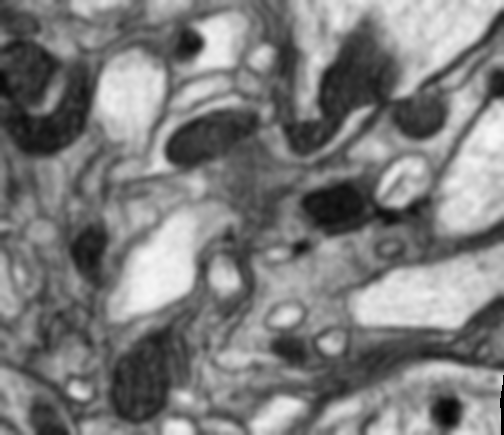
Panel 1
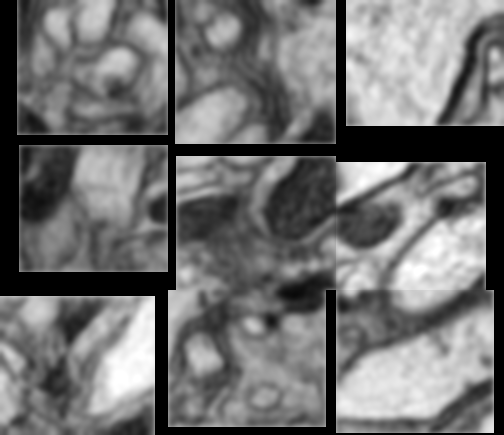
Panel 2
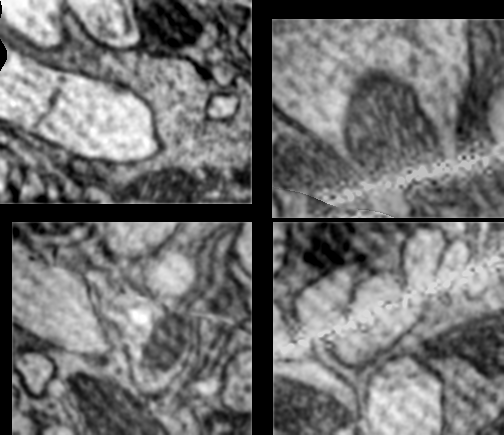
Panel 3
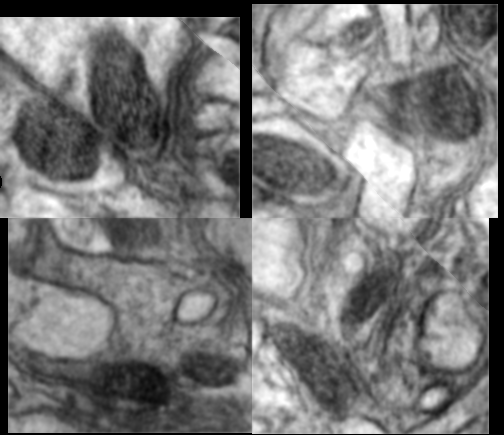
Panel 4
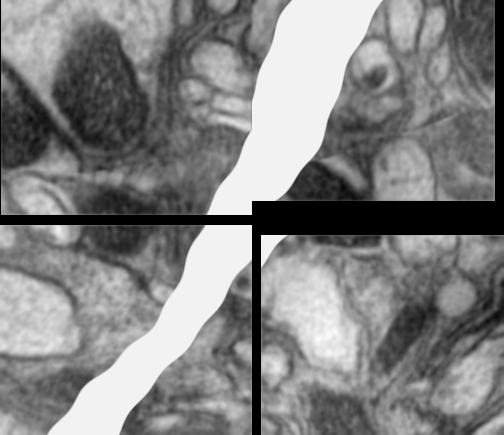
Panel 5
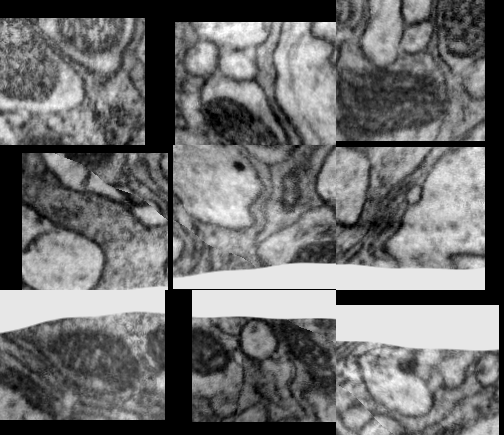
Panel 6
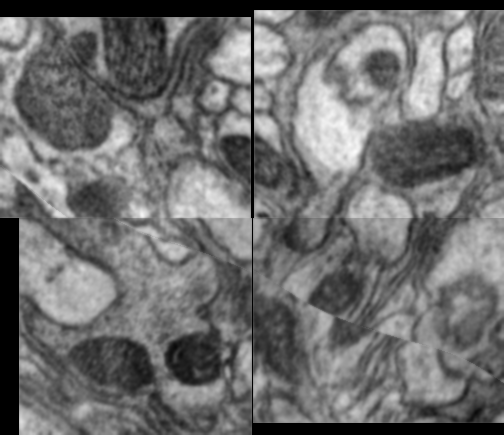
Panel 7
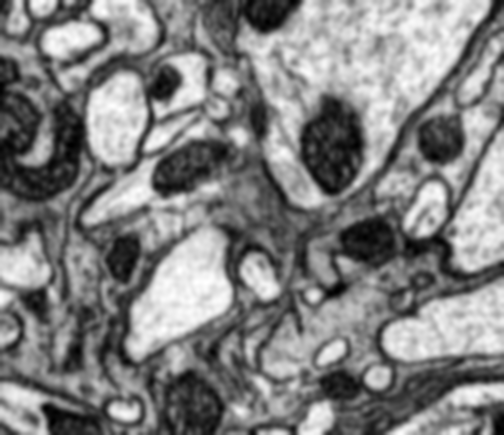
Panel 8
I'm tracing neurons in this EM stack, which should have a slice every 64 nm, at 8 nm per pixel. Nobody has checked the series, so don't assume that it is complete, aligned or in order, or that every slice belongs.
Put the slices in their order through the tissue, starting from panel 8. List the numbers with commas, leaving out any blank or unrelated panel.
8, 1, 2, 5, 3, 4, 6, 7

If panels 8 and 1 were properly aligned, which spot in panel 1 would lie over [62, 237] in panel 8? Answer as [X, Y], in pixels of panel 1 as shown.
[59, 203]

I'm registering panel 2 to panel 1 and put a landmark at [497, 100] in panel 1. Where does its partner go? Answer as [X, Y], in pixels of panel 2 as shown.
[440, 220]

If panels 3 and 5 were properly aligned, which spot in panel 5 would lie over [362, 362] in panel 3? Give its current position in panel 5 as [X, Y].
[368, 152]

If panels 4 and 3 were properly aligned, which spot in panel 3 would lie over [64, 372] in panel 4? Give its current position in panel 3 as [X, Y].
[98, 171]

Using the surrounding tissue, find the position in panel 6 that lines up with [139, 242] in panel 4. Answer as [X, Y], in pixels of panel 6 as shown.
[104, 168]

